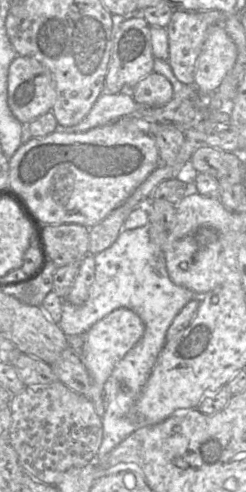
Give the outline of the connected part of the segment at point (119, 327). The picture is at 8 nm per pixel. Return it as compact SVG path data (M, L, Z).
M123 307L113 310L84 334L81 358L93 381L87 398L93 403L95 412L101 419L105 412L104 385L116 364L139 342L144 331L145 324L142 319L133 310Z

